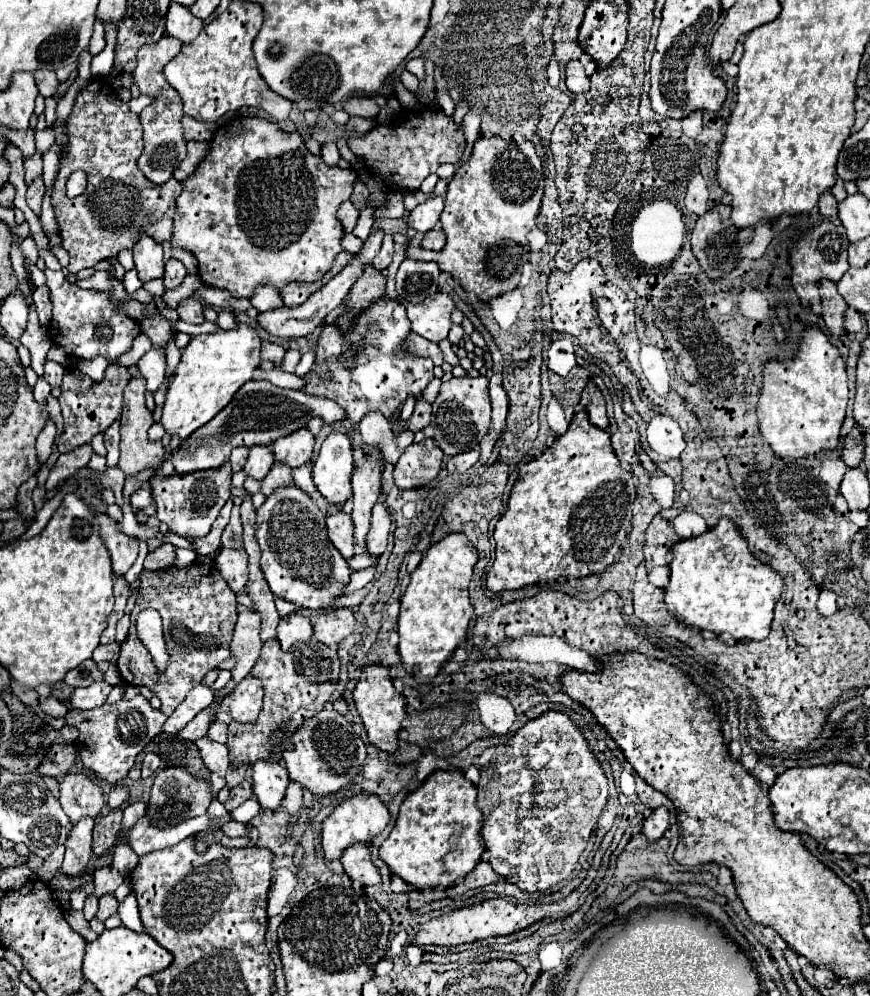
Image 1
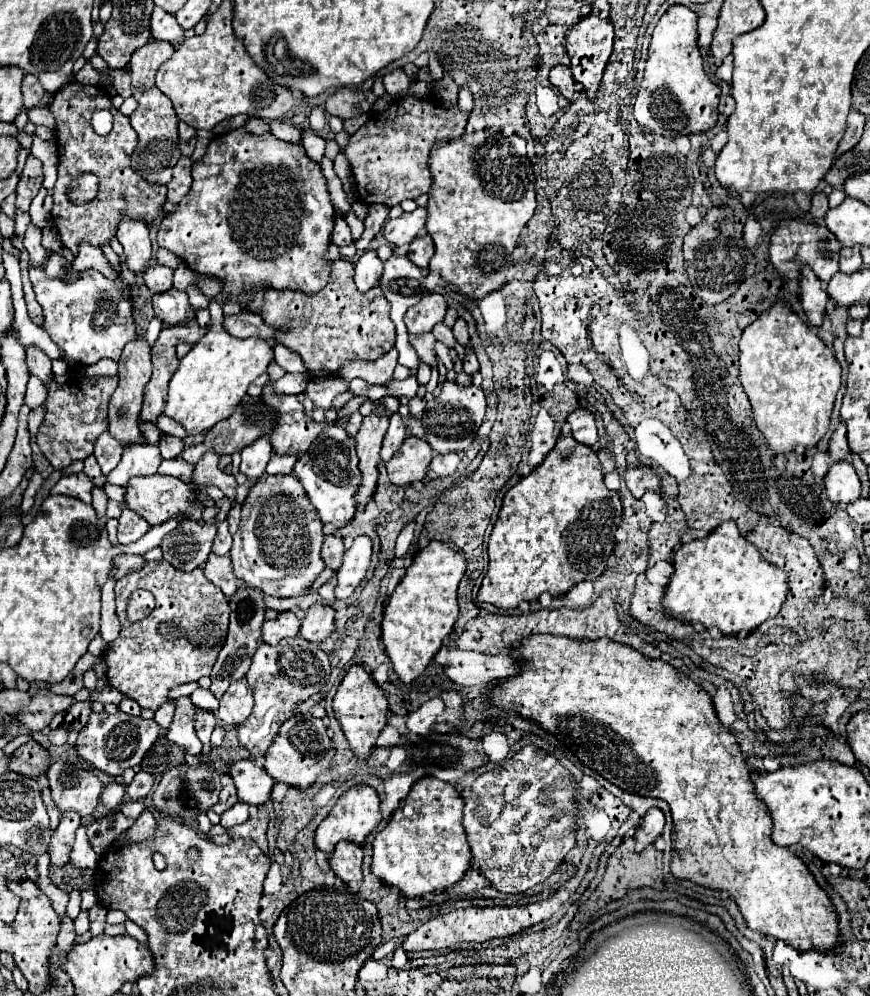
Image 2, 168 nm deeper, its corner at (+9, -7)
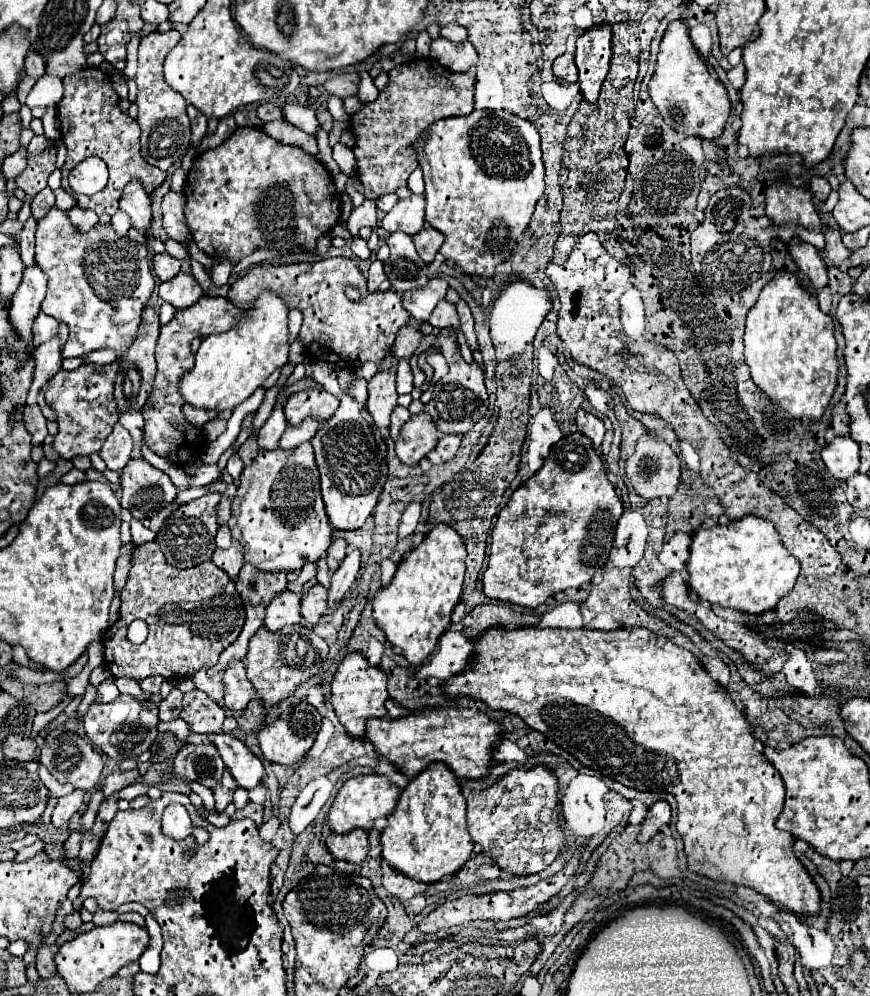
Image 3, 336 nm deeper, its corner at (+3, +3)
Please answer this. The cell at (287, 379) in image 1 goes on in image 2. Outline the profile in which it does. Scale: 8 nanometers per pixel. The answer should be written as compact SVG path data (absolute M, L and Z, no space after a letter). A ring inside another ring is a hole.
M328 376L328 378L312 378L308 382L308 388L304 392L304 396L308 396L314 404L322 406L324 410L328 410L332 406L332 400L348 390L348 380L342 380L338 376Z

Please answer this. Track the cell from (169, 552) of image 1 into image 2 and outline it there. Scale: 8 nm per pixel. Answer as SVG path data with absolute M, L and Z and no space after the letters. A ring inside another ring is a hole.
M118 554L114 556L114 564L116 564L116 574L114 580L120 580L122 576L136 572L144 566L144 558L142 556L128 556L128 554Z

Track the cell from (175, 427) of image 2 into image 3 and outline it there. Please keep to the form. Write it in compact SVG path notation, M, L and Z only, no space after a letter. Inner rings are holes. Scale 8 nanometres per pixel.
M184 406L184 416L186 416L186 420L188 420L188 424L192 424L192 426L196 426L196 428L202 428L206 422L210 422L212 418L216 418L216 412L208 412L208 410L196 410L196 408L192 408L192 406Z

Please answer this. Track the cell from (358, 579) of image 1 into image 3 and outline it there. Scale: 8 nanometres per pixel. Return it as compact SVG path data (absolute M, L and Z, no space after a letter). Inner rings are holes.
M326 557L321 558L317 563L316 580L322 584L322 586L330 586L330 570L328 569Z

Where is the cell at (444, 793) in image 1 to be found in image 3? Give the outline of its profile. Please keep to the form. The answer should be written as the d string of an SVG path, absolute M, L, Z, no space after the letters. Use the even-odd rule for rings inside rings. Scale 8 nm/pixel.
M434 762L408 782L382 832L382 858L416 882L434 884L462 870L472 856L474 842L466 826L466 798L454 772Z

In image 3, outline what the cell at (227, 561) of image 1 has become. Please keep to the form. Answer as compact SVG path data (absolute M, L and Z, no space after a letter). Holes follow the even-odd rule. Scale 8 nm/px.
M232 542L230 548L222 550L222 548L216 548L214 554L212 554L212 562L222 568L232 580L238 576L242 564L244 564L244 558L242 558L242 544L240 542Z

